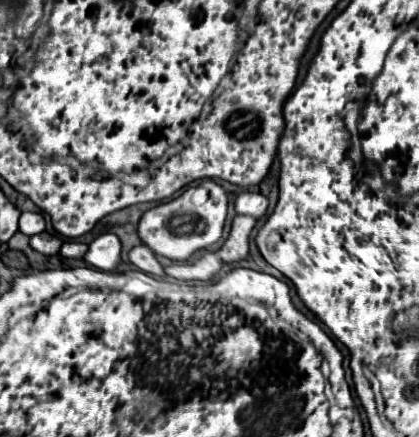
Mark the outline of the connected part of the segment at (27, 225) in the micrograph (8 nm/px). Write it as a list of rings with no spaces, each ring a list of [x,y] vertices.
[[[23,212],[19,218],[19,232],[27,234],[27,236],[35,236],[39,232],[45,230],[45,220],[43,214],[39,212]]]

